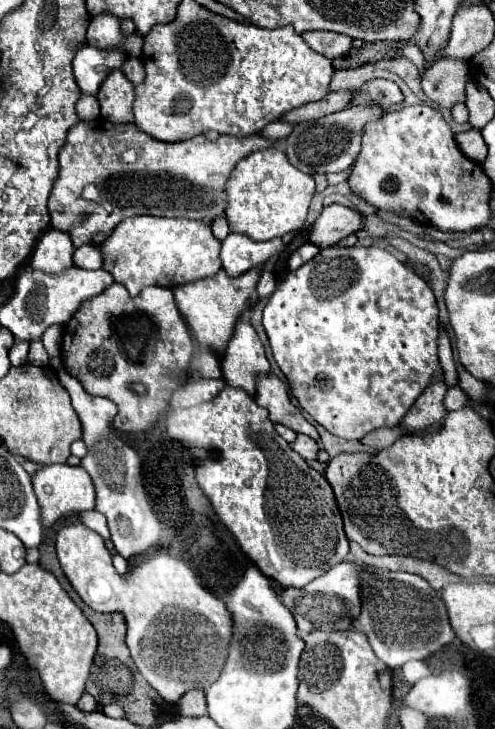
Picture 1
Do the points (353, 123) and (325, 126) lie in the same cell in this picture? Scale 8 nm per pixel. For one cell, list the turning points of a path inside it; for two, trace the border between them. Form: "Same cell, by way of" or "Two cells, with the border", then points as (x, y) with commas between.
Same cell, by way of (339, 125)

